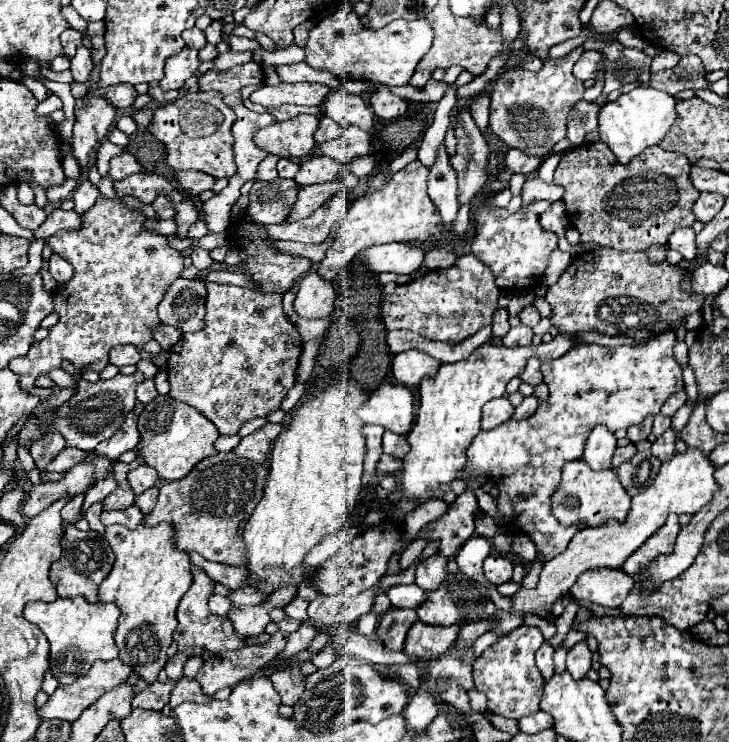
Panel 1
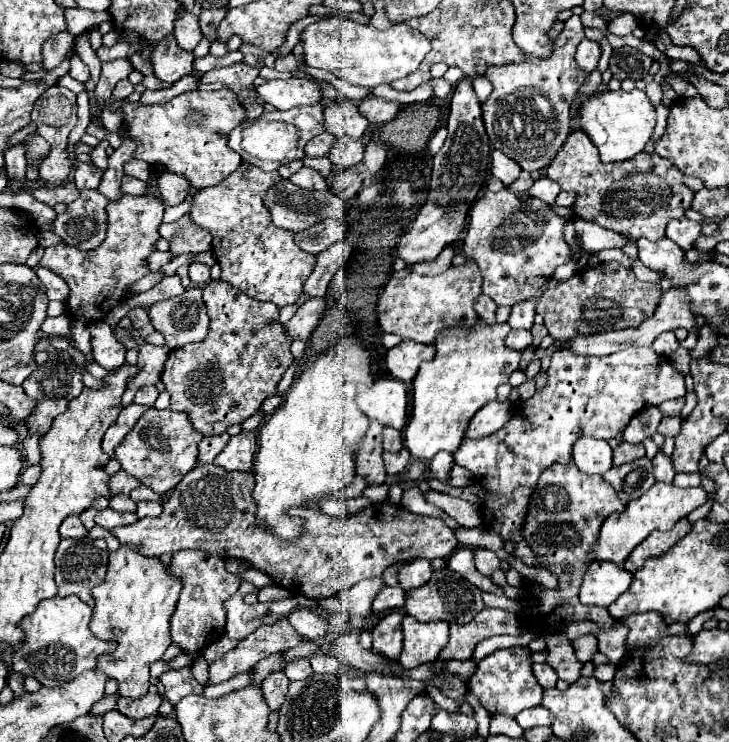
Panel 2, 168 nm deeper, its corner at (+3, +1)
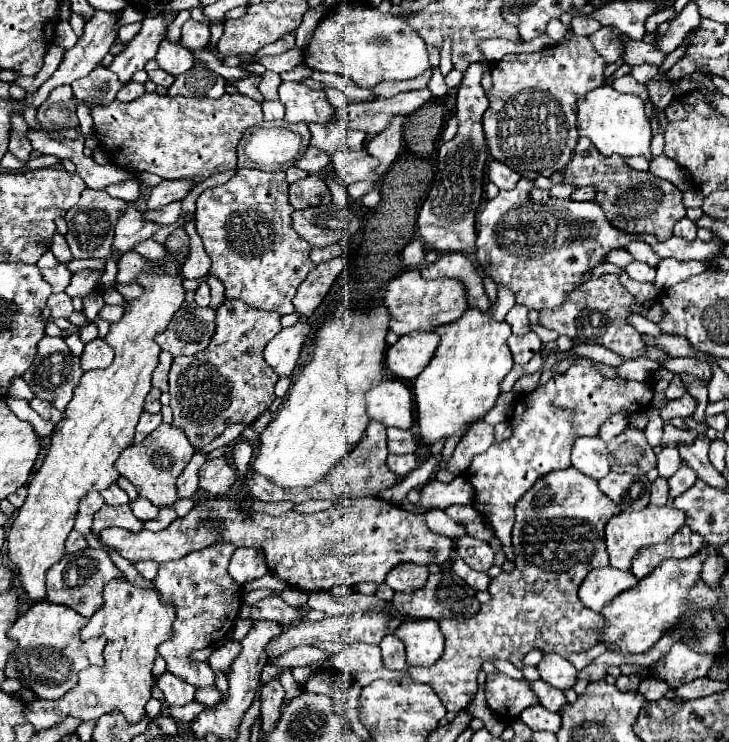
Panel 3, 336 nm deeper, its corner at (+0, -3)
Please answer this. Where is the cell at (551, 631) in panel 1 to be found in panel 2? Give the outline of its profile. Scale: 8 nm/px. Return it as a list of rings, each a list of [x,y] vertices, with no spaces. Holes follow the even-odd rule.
[[[462,547],[458,549],[450,559],[448,559],[448,567],[456,573],[460,573],[464,579],[468,579],[472,585],[476,585],[480,591],[486,593],[494,593],[494,595],[504,595],[504,589],[500,585],[496,585],[490,577],[484,577],[482,573],[478,573],[478,569],[474,567],[474,549],[470,547]]]

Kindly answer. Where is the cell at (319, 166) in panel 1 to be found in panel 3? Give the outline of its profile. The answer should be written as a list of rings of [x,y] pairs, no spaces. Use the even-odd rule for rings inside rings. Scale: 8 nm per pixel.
[[[309,175],[293,185],[289,185],[289,203],[295,209],[307,209],[331,203],[331,191],[325,181],[317,175]]]

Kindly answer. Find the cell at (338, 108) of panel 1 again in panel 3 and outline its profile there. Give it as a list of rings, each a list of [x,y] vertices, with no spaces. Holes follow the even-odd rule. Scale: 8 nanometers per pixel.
[[[335,121],[327,123],[327,125],[319,125],[319,123],[309,123],[311,129],[311,147],[327,153],[329,157],[341,147],[345,145],[347,139],[347,127],[337,125]]]

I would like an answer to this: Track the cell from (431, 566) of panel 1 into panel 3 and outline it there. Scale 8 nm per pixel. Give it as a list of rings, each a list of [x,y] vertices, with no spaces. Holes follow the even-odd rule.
[[[401,563],[387,573],[385,585],[389,585],[393,591],[399,591],[399,593],[411,593],[423,587],[427,577],[429,577],[427,567],[415,565],[415,563]]]

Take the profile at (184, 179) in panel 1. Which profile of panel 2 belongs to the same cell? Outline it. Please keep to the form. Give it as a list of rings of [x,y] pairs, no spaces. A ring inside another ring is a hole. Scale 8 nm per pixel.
[[[166,171],[158,179],[158,189],[162,193],[164,205],[178,205],[180,201],[186,199],[190,183],[188,183],[188,179],[184,179],[184,175],[176,175],[176,173]]]

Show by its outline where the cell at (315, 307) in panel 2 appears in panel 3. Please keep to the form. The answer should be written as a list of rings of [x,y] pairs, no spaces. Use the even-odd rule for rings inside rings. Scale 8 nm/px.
[[[295,323],[291,327],[285,327],[279,331],[279,335],[275,335],[263,355],[269,367],[273,367],[273,371],[279,377],[293,377],[293,369],[297,365],[301,347],[307,339],[307,335],[311,333],[311,325],[307,323]]]

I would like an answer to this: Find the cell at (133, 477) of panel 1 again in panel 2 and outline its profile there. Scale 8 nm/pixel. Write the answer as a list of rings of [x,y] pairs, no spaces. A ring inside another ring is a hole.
[[[120,469],[116,475],[112,475],[112,479],[110,479],[110,487],[112,487],[112,493],[114,493],[114,495],[130,493],[132,489],[136,489],[136,487],[140,487],[140,485],[142,485],[140,479],[128,475],[128,473],[122,471],[122,469]]]

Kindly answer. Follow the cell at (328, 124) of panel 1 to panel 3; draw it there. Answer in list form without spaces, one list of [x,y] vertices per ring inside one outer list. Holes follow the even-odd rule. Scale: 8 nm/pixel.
[[[309,147],[297,161],[295,167],[307,171],[307,173],[319,173],[323,171],[327,165],[331,163],[331,159],[327,159],[327,155],[323,151],[315,151],[315,147]]]

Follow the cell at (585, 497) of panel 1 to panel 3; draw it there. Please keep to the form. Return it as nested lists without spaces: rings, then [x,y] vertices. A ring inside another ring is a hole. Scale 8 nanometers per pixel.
[[[567,467],[567,469],[563,469],[563,471],[553,471],[553,473],[545,475],[543,479],[539,479],[539,483],[535,483],[535,487],[531,487],[531,491],[527,491],[527,495],[523,495],[523,499],[521,499],[521,501],[517,503],[517,507],[515,507],[515,515],[517,515],[517,517],[515,517],[515,525],[513,525],[515,569],[509,571],[509,573],[503,571],[503,573],[499,573],[499,575],[491,581],[491,585],[489,585],[491,601],[489,601],[489,603],[483,603],[481,609],[479,609],[479,613],[473,615],[471,619],[439,619],[439,629],[441,629],[441,633],[443,633],[443,637],[445,637],[445,653],[443,653],[441,659],[439,659],[435,665],[431,665],[431,667],[425,667],[425,669],[409,667],[409,669],[407,669],[409,675],[411,675],[415,681],[419,681],[419,683],[427,683],[427,685],[431,685],[433,691],[439,695],[441,703],[445,705],[445,709],[451,711],[451,713],[457,713],[457,711],[465,709],[465,707],[473,701],[475,691],[477,691],[477,675],[479,675],[481,665],[483,665],[485,661],[505,659],[505,661],[511,661],[517,669],[523,669],[521,659],[523,659],[531,649],[539,649],[543,655],[545,655],[545,653],[557,653],[557,655],[561,655],[561,657],[569,657],[571,653],[581,653],[581,651],[587,651],[589,647],[597,645],[599,639],[601,639],[599,635],[601,635],[601,629],[603,629],[603,623],[605,623],[605,621],[603,621],[603,617],[601,617],[599,613],[587,609],[587,607],[579,601],[579,597],[577,597],[577,589],[579,589],[581,581],[585,579],[585,575],[587,575],[591,569],[609,565],[609,555],[607,555],[607,549],[605,549],[605,523],[607,523],[613,515],[617,515],[619,511],[621,511],[619,505],[615,505],[605,493],[599,491],[597,481],[591,479],[591,477],[587,477],[587,475],[581,475],[581,471],[577,471],[575,467]]]

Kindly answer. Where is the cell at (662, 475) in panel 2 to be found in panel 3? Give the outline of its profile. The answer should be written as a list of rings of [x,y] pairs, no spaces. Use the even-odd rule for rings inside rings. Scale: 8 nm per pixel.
[[[659,477],[653,487],[651,487],[651,497],[649,497],[649,503],[651,505],[665,505],[669,501],[669,491],[667,491],[667,479]]]

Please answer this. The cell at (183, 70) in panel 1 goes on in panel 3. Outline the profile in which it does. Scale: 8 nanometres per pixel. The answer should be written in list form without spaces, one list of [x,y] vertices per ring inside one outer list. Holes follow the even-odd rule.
[[[167,39],[159,45],[155,61],[159,63],[161,69],[165,69],[167,73],[171,73],[175,77],[193,67],[193,55],[191,55],[191,51],[187,51],[179,43],[171,43]]]

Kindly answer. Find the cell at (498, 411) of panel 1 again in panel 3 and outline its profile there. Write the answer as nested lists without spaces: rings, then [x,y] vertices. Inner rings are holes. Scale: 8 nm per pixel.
[[[479,421],[471,427],[471,431],[467,431],[463,435],[463,439],[459,441],[459,445],[455,447],[453,455],[449,457],[447,461],[447,469],[453,473],[453,475],[465,475],[471,459],[479,453],[485,453],[491,443],[495,441],[493,437],[493,427]]]

